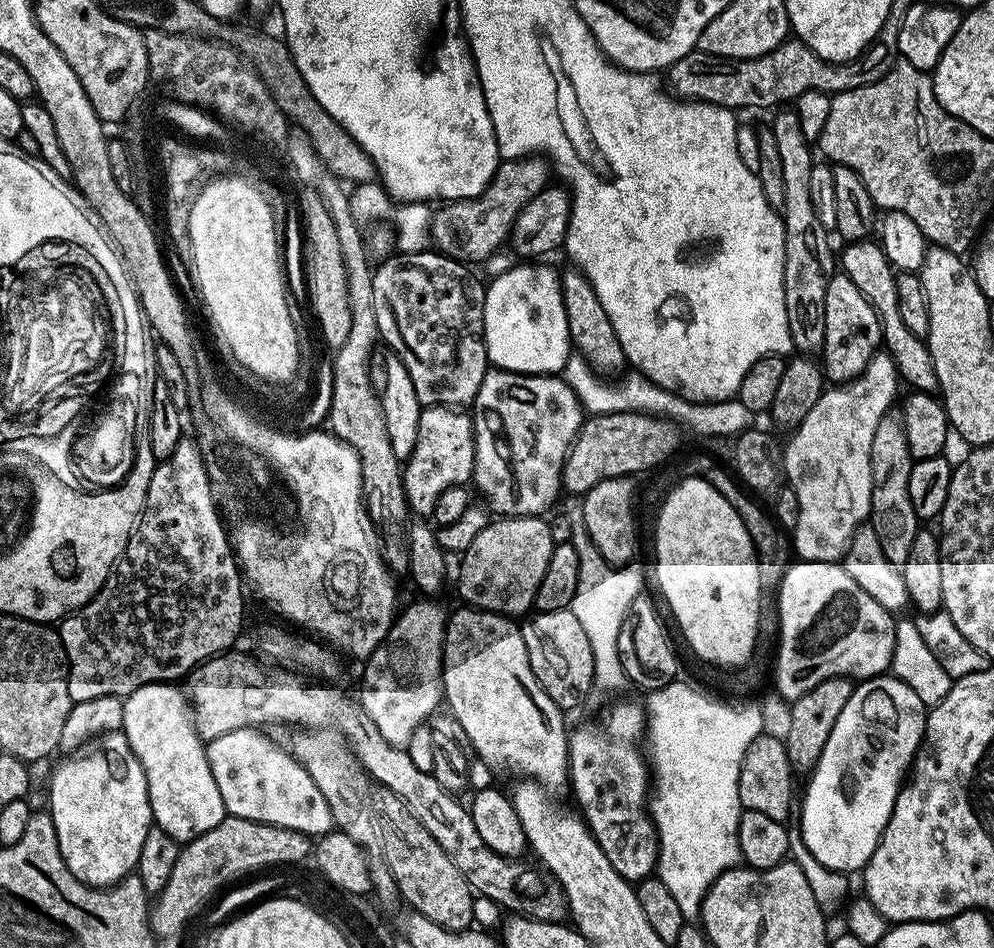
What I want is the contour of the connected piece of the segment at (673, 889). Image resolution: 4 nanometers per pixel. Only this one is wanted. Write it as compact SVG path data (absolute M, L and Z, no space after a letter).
M654 688L647 693L646 699L646 756L650 761L650 772L654 777L654 791L650 796L650 811L652 821L656 827L656 837L660 843L660 853L656 863L655 875L659 876L662 882L666 882L666 890L670 890L671 896L678 901L678 907L682 910L685 921L692 922L700 915L700 907L704 901L704 895L710 890L710 886L727 869L737 867L741 863L742 857L738 846L738 822L740 821L741 806L738 798L738 774L742 766L742 758L754 742L765 731L764 716L760 713L760 708L756 704L740 704L735 708L732 704L723 704L720 700L715 700L712 696L707 696L704 692L699 692L696 688Z

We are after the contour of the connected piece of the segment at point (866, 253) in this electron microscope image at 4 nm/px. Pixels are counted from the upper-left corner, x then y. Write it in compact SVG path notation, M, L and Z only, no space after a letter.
M872 238L866 240L853 240L843 245L844 253L841 251L838 256L838 268L843 275L850 278L850 282L854 282L854 286L858 286L858 290L862 290L862 294L866 294L866 302L870 302L870 306L874 306L874 310L880 319L880 335L882 337L882 348L894 358L894 366L896 367L896 375L901 381L904 380L913 389L922 392L935 393L939 389L938 374L934 370L934 362L930 358L930 350L925 341L919 340L910 329L902 323L902 314L898 311L898 286L896 285L896 277L898 275L891 262L886 258L886 254L882 250L882 246Z

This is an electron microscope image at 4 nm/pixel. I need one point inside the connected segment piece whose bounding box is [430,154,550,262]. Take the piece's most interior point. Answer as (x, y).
(468, 230)

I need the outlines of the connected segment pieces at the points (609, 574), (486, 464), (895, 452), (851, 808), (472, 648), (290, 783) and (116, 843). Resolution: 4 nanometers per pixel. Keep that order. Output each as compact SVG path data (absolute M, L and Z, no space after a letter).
M583 519L572 520L572 545L578 550L578 590L574 594L570 610L578 622L582 622L582 630L586 630L586 638L590 638L590 650L594 650L595 687L604 692L616 692L626 684L622 658L618 658L618 634L625 614L630 610L634 598L642 595L640 588L644 584L644 576L636 568L625 566L612 567L609 561L598 554L598 550L590 542Z
M489 367L470 405L470 415L474 430L474 470L471 483L477 484L488 495L487 503L491 511L500 518L544 514L562 496L562 469L568 450L586 419L580 399L564 381L563 375L531 376Z
M889 414L882 418L882 422L878 422L878 430L874 430L874 442L870 442L870 462L872 463L870 522L874 526L874 534L878 534L882 554L886 554L886 558L900 566L903 565L906 554L910 554L910 546L918 530L918 521L914 514L914 506L910 506L910 470L914 461L912 451L908 448L908 429L899 415Z
M891 674L873 676L870 680L861 680L853 687L850 702L838 714L830 738L826 738L826 750L818 758L818 766L807 777L804 788L804 801L799 801L800 836L804 839L804 848L817 860L821 869L845 874L859 873L874 854L884 827L890 822L894 810L896 795L911 769L920 741L924 739L924 721L926 706L906 682Z
M460 606L456 613L449 615L446 620L444 629L444 694L443 703L448 704L448 708L452 711L454 719L460 723L460 728L464 731L463 739L470 745L471 751L480 755L480 760L484 764L489 764L492 768L509 768L516 775L516 778L527 778L536 781L542 787L549 790L555 790L569 783L568 778L568 734L569 729L564 728L565 713L550 698L550 694L546 694L546 690L542 690L542 686L538 682L538 678L534 678L534 670L530 670L530 658L526 654L526 642L520 633L520 624L515 619L502 616L498 612L481 612L480 609L471 606Z
M253 726L230 730L230 734L222 734L207 741L210 774L214 774L218 794L222 794L225 813L270 826L282 826L286 830L298 830L310 838L319 838L333 831L330 806L326 806L326 798L322 798L322 790L318 790L314 778L310 778L308 771L297 762L287 747L279 748L274 741L260 732L263 731Z
M120 730L103 732L87 746L81 747L78 754L69 756L72 757L62 761L52 772L46 808L54 818L58 846L70 874L95 888L110 888L119 884L124 877L133 875L142 854L142 842L146 842L146 834L154 826L146 774L142 770L142 762L138 762L130 742Z

